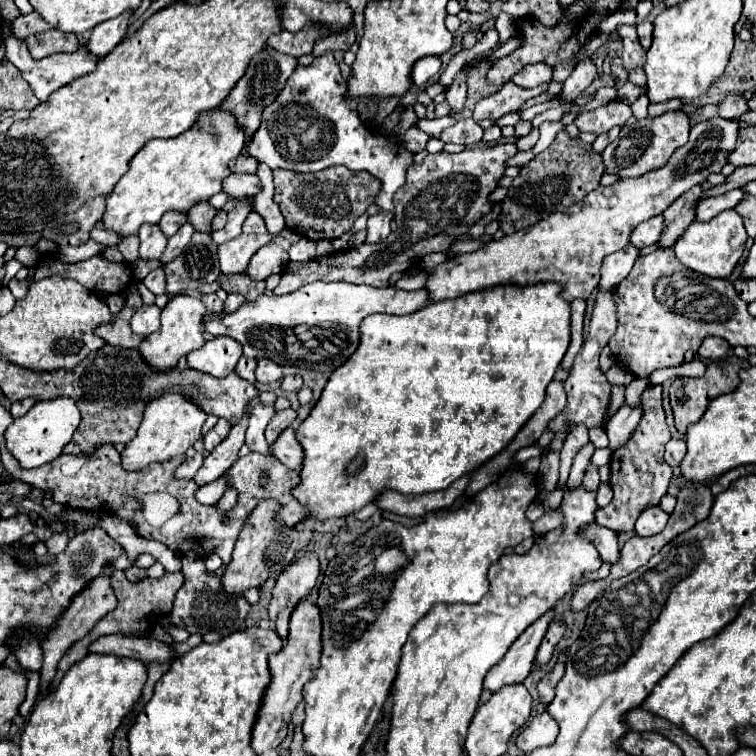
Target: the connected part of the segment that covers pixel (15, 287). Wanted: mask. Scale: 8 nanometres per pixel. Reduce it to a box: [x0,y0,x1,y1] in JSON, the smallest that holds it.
[8,278,33,301]

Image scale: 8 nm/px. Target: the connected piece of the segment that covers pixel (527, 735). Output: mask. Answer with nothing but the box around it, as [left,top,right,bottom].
[517,713,559,753]

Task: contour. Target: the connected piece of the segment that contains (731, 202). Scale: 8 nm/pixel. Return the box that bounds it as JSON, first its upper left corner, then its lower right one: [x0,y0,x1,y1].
[695,189,743,221]

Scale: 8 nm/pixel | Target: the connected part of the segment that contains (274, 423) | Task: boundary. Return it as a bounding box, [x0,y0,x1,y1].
[265,409,297,445]

